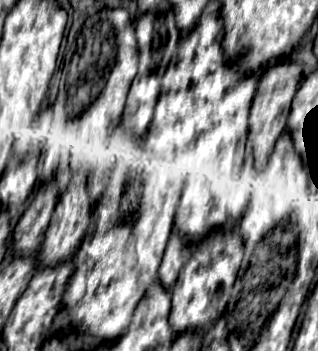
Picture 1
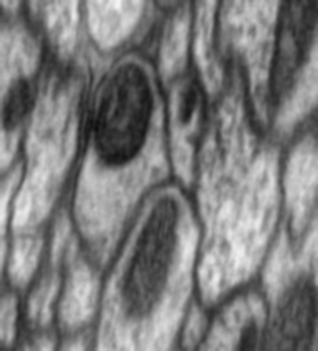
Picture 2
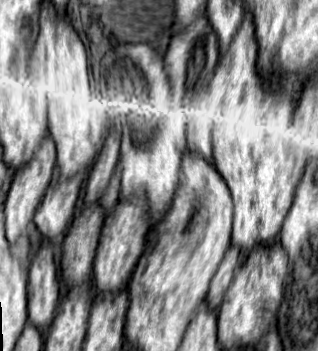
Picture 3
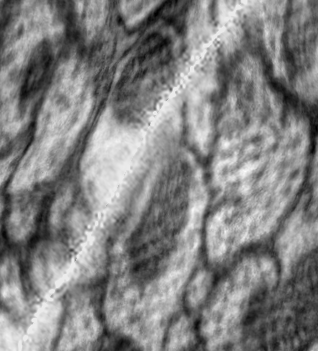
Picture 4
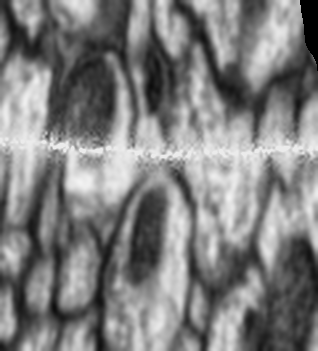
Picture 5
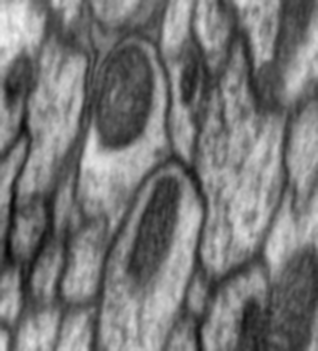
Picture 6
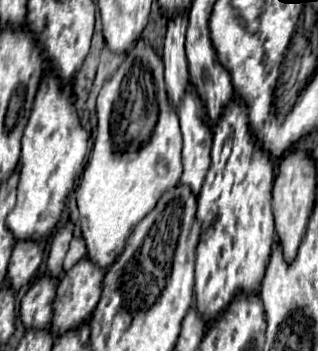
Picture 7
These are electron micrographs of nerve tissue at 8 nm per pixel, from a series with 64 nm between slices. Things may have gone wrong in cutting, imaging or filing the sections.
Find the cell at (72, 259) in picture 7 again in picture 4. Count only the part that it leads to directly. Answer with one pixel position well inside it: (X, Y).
(79, 218)

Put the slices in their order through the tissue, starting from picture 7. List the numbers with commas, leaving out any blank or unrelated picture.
7, 4, 2, 6, 5, 1, 3

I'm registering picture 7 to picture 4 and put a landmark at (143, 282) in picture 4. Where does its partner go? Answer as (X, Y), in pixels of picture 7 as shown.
(133, 311)

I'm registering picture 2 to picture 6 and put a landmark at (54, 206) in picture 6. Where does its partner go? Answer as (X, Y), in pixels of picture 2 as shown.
(51, 226)

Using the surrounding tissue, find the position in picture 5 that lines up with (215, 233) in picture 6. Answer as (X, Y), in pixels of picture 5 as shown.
(208, 242)

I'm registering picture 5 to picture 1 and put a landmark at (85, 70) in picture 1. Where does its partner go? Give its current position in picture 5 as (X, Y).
(79, 115)

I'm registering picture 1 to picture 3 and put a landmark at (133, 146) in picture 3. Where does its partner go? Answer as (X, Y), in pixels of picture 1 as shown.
(65, 112)

